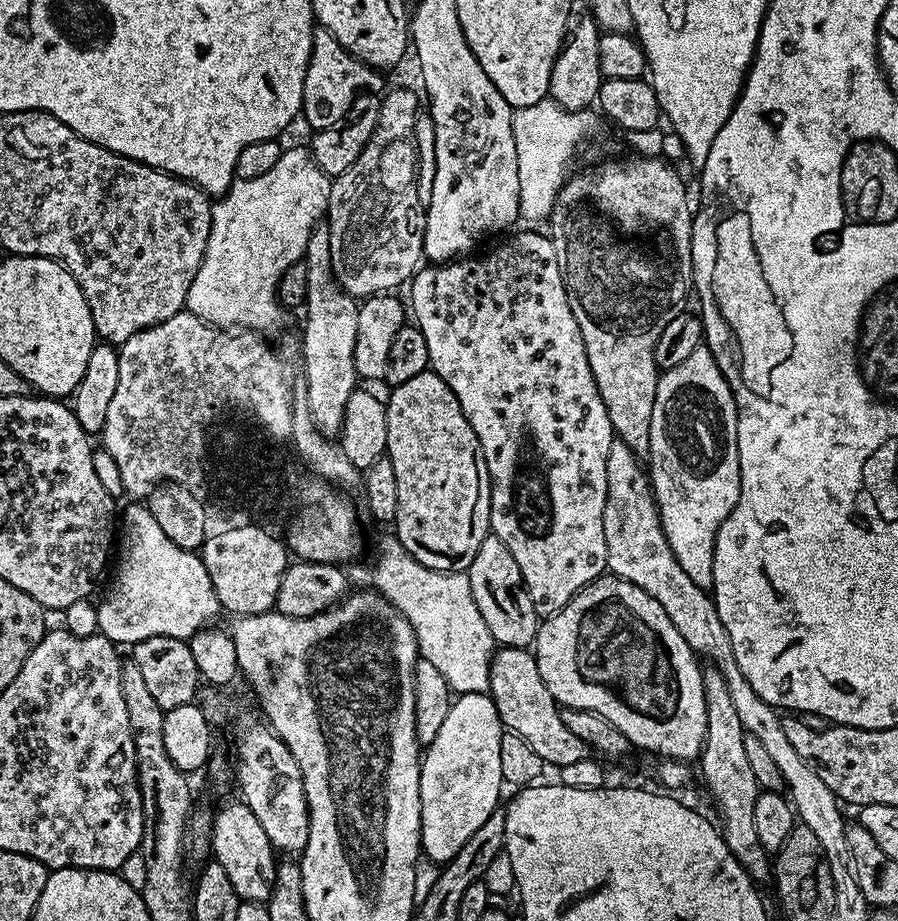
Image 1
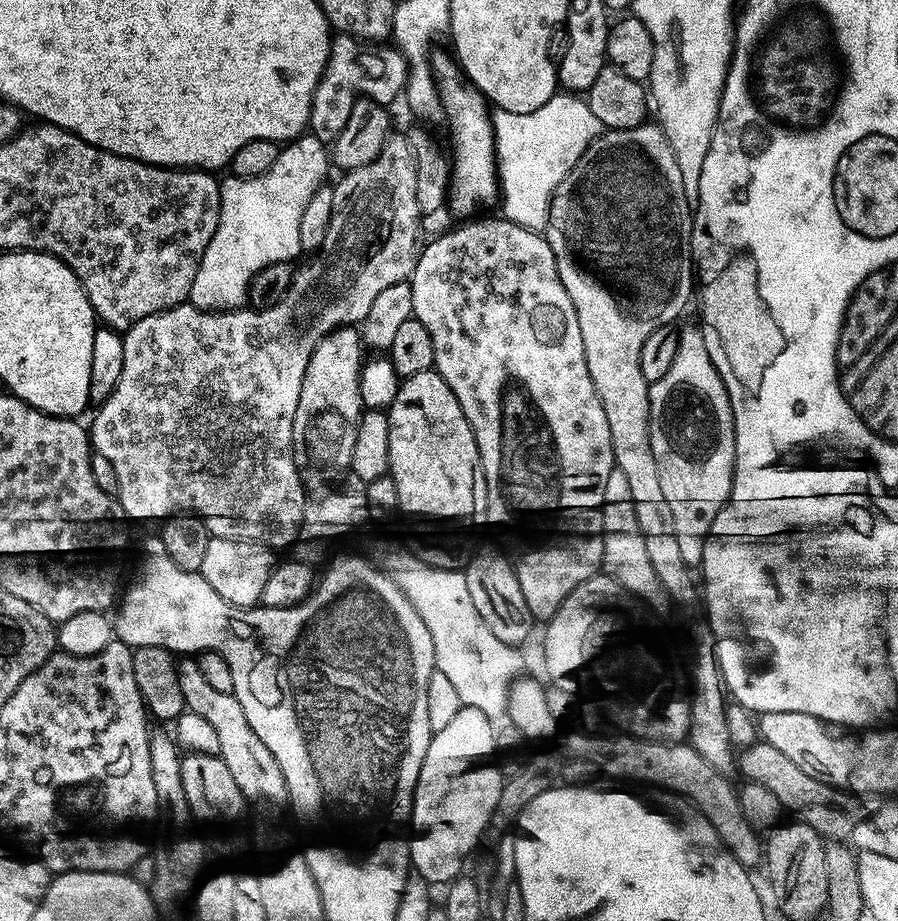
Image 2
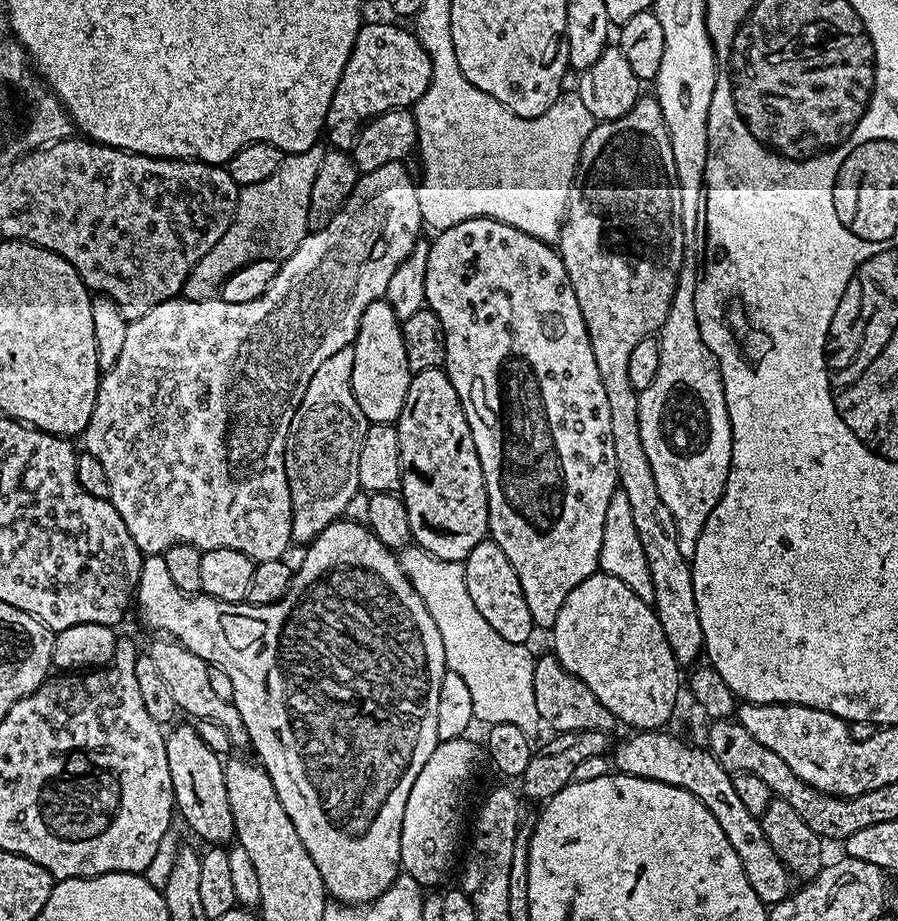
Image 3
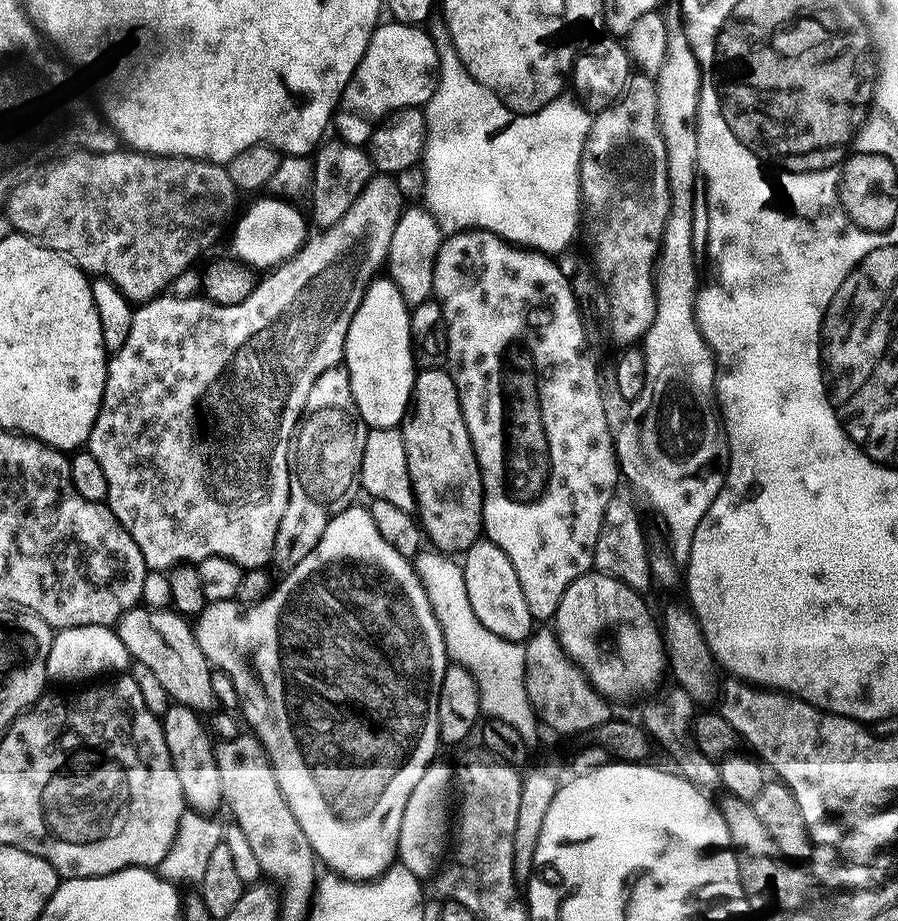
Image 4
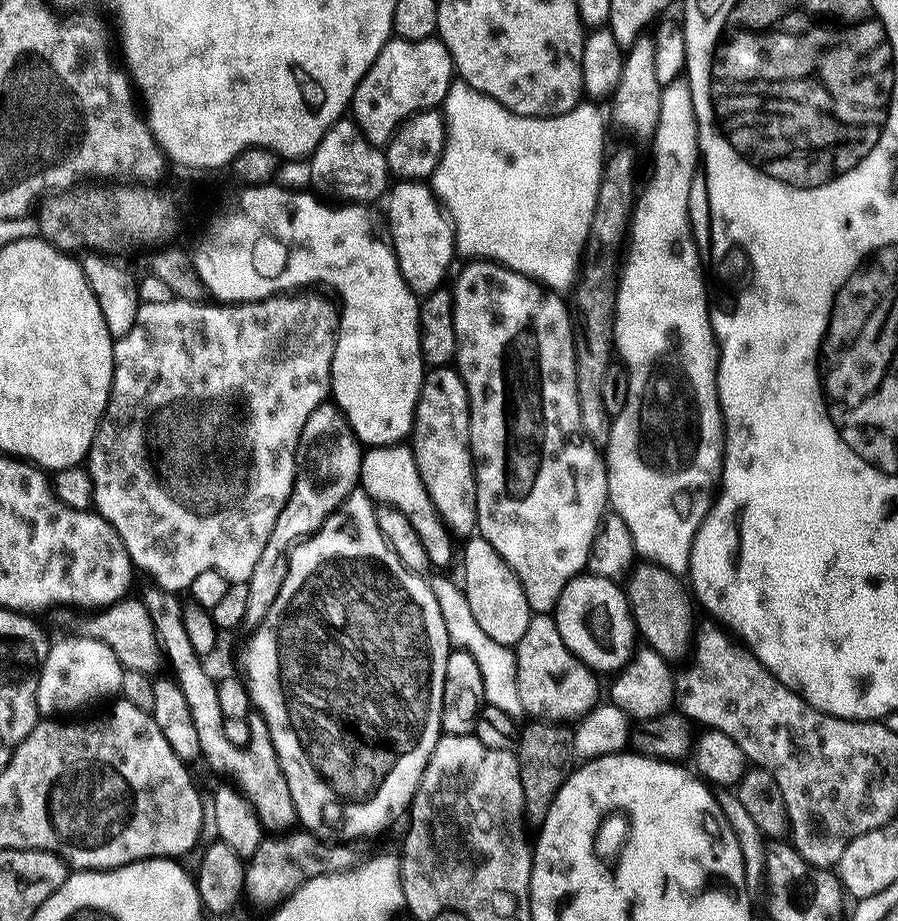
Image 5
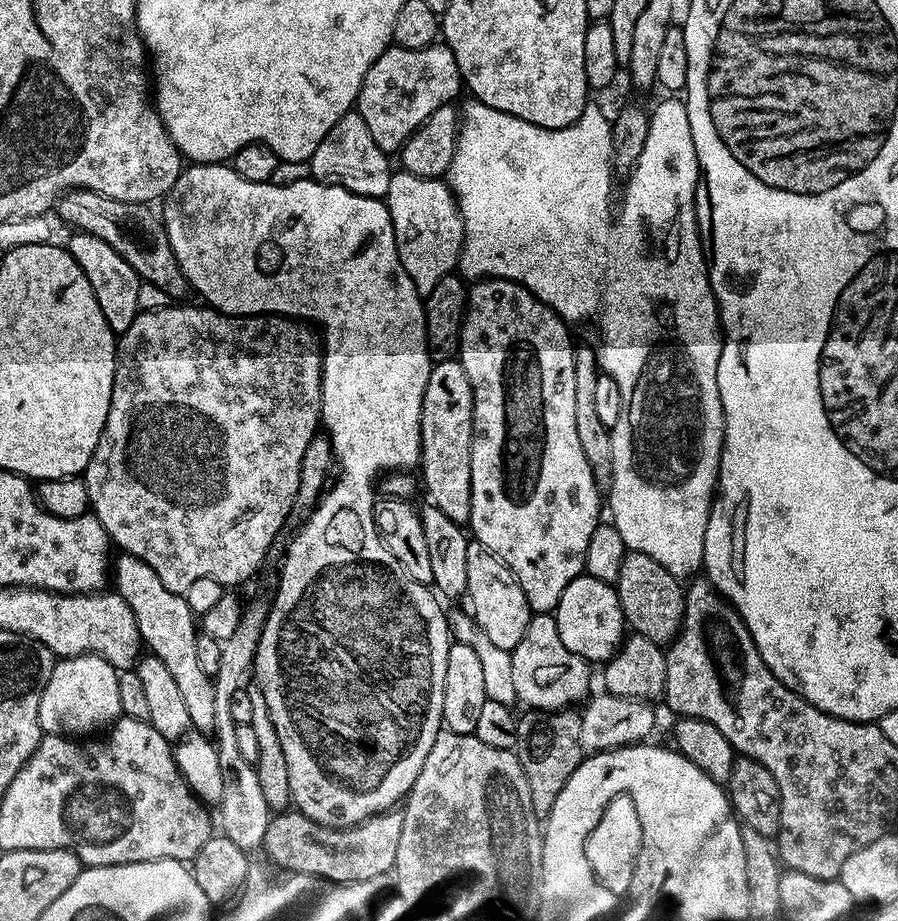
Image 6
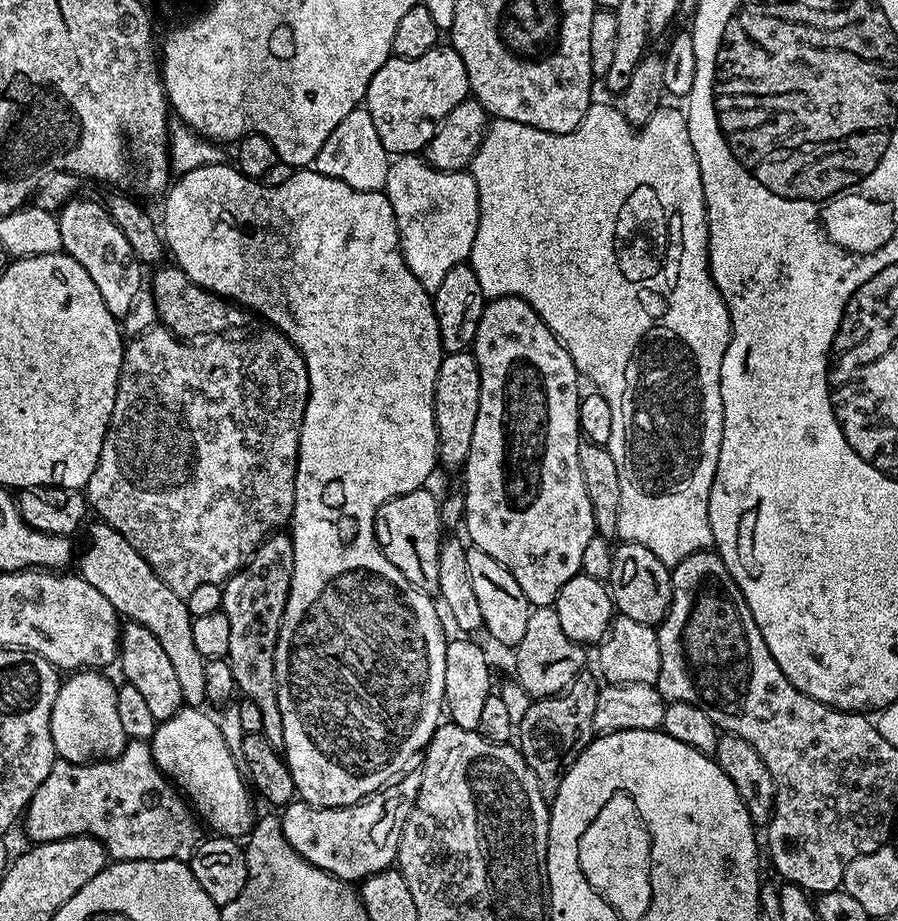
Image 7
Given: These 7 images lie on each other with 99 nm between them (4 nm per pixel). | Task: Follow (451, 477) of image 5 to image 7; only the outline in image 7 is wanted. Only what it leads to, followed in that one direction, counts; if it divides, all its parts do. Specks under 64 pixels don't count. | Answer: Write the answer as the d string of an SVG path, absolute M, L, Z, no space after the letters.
M471 351L450 352L438 370L434 390L434 418L438 430L439 467L459 473L470 454L470 438L474 438L474 418L478 418L480 375L478 362Z

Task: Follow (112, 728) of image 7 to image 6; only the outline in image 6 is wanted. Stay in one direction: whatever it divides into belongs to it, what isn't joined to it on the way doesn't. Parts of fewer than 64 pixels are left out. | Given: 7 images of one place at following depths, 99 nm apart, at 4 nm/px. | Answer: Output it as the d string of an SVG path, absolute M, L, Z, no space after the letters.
M65 656L63 658L57 659L52 665L52 673L50 678L46 682L46 690L42 690L42 702L40 703L40 709L38 710L38 722L40 723L41 733L50 736L67 736L69 738L84 738L89 734L96 734L96 732L101 728L101 730L107 729L109 726L116 723L120 719L122 713L120 711L120 703L118 702L118 678L120 677L120 672L114 666L110 666L110 662L106 662L100 656Z

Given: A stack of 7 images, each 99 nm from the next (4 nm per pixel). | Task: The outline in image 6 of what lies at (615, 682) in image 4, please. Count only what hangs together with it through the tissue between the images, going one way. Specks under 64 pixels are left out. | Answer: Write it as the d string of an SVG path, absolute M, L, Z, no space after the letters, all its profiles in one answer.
M587 574L576 576L570 586L562 590L562 598L558 598L554 615L558 638L562 638L566 650L574 650L574 654L578 654L583 660L607 662L626 639L624 611L615 587L609 581Z

